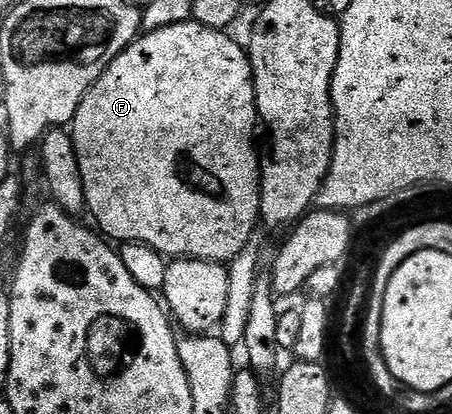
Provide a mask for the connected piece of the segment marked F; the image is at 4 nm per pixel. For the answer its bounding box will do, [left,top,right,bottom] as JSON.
[69,21,261,265]

